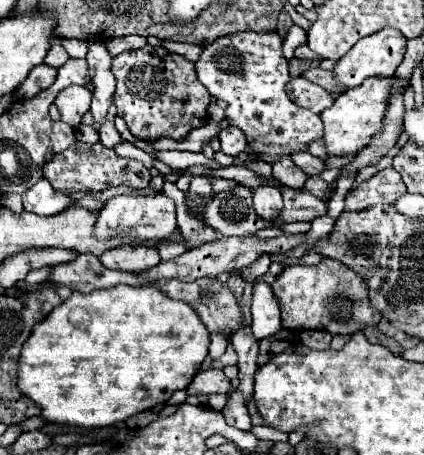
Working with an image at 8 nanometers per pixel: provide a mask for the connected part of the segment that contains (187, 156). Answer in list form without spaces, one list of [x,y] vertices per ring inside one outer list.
[[[158,152],[158,160],[162,160],[166,166],[174,170],[186,170],[194,164],[206,164],[210,162],[202,152]]]

